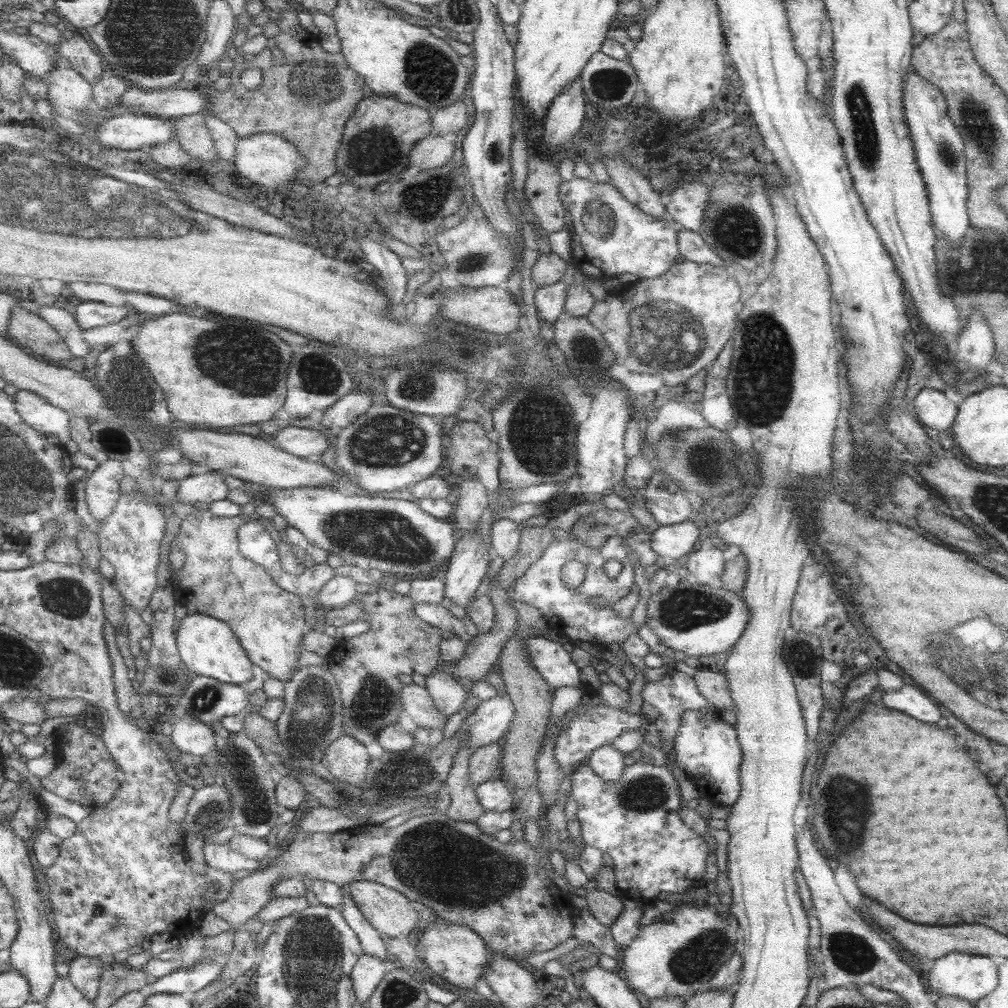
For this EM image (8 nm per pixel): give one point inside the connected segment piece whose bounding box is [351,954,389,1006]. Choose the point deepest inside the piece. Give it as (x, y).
(369, 973)

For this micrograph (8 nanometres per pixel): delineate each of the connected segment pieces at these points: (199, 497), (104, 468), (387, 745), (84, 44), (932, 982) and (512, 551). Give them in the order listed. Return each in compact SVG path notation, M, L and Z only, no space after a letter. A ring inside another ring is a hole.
M199 470L197 474L185 478L179 482L179 492L175 496L177 502L183 504L213 504L219 500L227 498L227 484L225 484L225 476L219 472L203 472Z
M109 460L99 464L99 468L87 476L85 482L85 502L89 506L89 514L101 522L111 518L123 498L121 480L125 478L125 470L121 462Z
M409 712L401 714L401 720L393 726L387 726L383 732L379 732L379 744L385 752L395 752L395 754L407 754L409 750L415 748L417 740L413 738L417 724Z
M73 34L73 38L69 38L67 42L61 42L57 46L59 56L67 58L71 62L71 66L75 70L79 70L79 74L83 74L93 86L97 82L101 82L103 74L105 74L105 62L101 58L101 54L97 54L97 50L93 50L93 44L79 36Z
M965 952L945 954L933 960L931 964L923 966L921 974L923 974L923 984L931 994L937 994L937 990L941 990L941 996L959 998L971 1004L975 1004L977 1000L993 992L993 988L997 986L997 966L987 956L975 956L975 954L965 954Z
M497 520L491 530L491 556L501 556L505 562L515 558L521 548L525 526L527 524L519 524L513 520Z

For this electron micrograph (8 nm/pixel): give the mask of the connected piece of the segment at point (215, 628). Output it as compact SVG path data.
M199 612L185 616L177 626L177 642L179 642L181 658L185 662L183 668L187 668L193 676L207 676L237 686L245 686L253 678L255 662L247 654L243 642L235 634L231 624L225 620Z

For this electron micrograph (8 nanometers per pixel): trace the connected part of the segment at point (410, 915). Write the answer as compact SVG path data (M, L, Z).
M355 882L349 890L361 914L379 934L405 938L417 930L419 910L401 892L377 882Z

